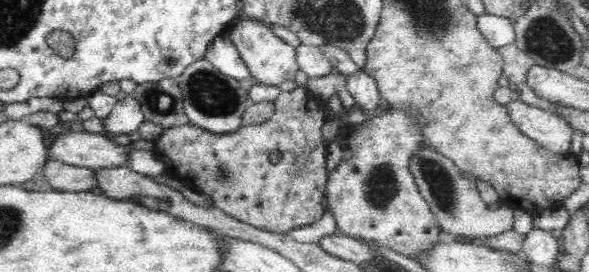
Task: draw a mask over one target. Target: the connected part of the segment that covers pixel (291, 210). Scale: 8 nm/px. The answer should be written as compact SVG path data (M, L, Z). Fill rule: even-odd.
M305 84L291 92L281 92L274 100L274 105L275 110L265 122L241 126L229 134L213 134L212 131L193 126L191 122L164 129L163 134L154 141L154 148L155 154L165 160L169 168L167 174L173 179L180 179L185 187L192 187L205 194L213 207L246 225L287 235L293 228L317 223L325 212L322 190L329 171L326 167L327 141L321 135L321 128L327 120L325 102L316 100ZM276 150L282 154L282 158L274 164L269 156Z

